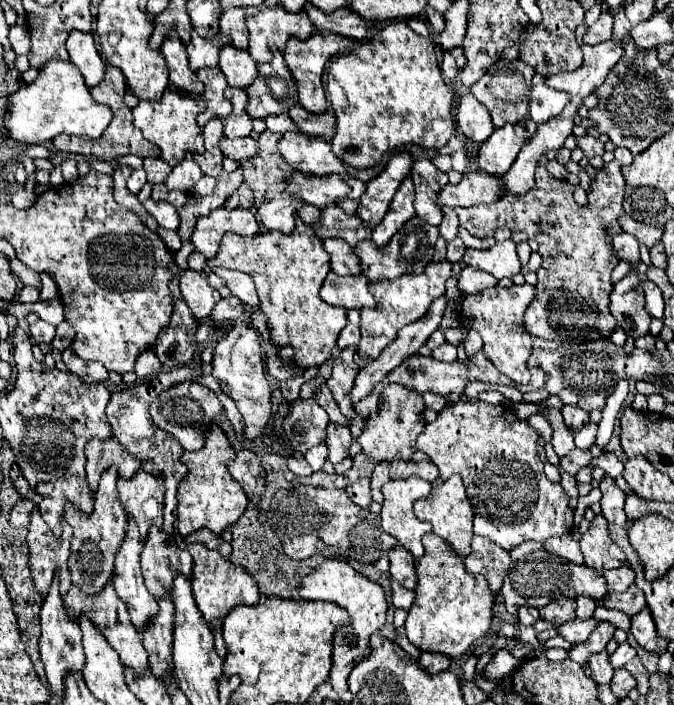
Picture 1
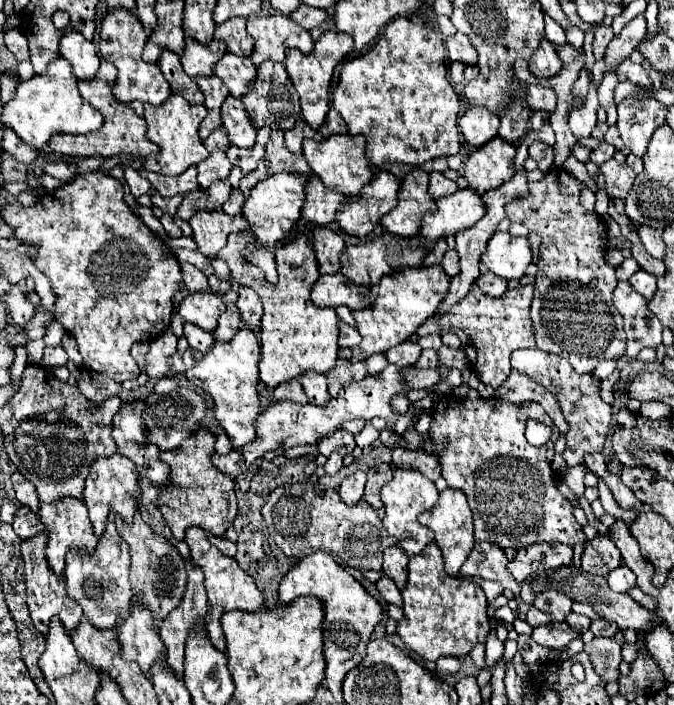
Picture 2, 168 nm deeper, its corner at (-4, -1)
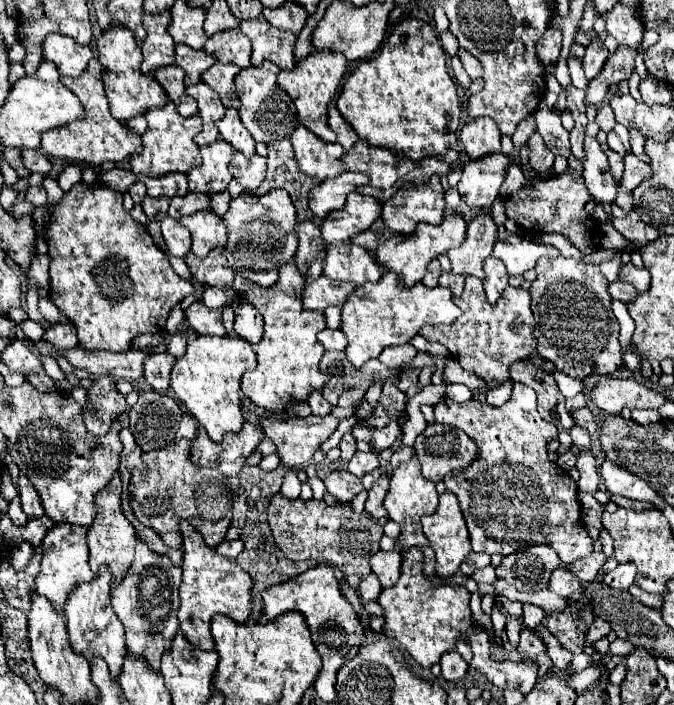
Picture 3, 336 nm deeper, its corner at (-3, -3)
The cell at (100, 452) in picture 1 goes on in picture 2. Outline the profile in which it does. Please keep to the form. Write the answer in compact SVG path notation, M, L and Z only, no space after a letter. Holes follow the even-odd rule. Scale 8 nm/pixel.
M113 454L111 458L97 458L93 462L89 478L85 480L85 506L89 508L89 520L93 524L93 534L101 538L101 532L105 532L107 516L113 512L121 516L123 522L133 522L133 516L137 512L137 496L139 496L139 484L137 484L137 470L129 458L121 454Z

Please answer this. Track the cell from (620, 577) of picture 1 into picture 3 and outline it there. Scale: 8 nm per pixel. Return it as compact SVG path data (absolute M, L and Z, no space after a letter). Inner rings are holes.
M618 564L612 572L604 574L604 582L610 588L618 588L618 590L628 590L634 584L634 578L636 578L634 564Z

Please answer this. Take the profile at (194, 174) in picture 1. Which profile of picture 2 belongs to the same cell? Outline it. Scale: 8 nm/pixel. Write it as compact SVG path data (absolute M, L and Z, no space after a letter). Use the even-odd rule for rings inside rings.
M191 166L187 172L183 172L179 176L153 174L153 172L147 172L147 170L141 168L141 176L147 178L161 196L187 194L187 192L191 192L191 190L197 188L197 170L195 170L195 166Z

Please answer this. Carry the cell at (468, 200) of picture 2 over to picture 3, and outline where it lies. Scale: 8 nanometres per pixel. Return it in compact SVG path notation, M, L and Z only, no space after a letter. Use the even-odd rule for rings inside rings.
M452 212L452 214L444 216L444 220L440 224L436 224L436 226L434 224L418 224L418 228L410 236L406 236L404 240L398 240L398 236L396 236L396 238L390 238L390 240L382 242L376 248L374 256L388 270L392 270L396 274L402 274L402 282L406 286L412 286L412 284L416 284L416 282L420 282L424 278L426 266L428 266L428 262L432 258L438 258L440 254L446 254L450 248L458 248L458 246L464 244L466 230L468 230L466 220L460 214Z

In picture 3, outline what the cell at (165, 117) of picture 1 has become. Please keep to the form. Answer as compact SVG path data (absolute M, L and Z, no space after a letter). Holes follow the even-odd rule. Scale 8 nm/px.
M168 102L162 108L150 108L146 112L146 120L148 120L148 130L142 136L144 152L130 160L134 174L144 174L144 176L154 176L156 178L156 176L172 174L172 172L186 174L190 168L200 166L198 144L194 142L196 134L202 130L202 120L200 120L198 114L190 116L190 118L184 118L184 116L178 114L176 104Z

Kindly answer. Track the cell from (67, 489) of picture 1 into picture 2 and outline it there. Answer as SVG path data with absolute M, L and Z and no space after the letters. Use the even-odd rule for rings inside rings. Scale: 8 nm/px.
M63 498L59 502L53 503L40 503L39 516L41 516L41 522L47 530L47 548L45 548L45 560L49 564L49 570L55 574L55 576L63 576L65 574L65 556L69 550L75 550L75 552L81 552L81 554L91 554L91 550L97 546L97 538L93 536L93 526L89 522L89 514L87 514L87 508L83 502L79 500L73 500L73 498Z

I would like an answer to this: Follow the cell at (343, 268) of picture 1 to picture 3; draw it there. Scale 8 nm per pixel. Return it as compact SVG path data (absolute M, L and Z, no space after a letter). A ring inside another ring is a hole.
M314 220L298 222L298 250L294 256L294 262L304 278L318 278L324 270L324 258L326 258L326 244L322 238L322 230Z

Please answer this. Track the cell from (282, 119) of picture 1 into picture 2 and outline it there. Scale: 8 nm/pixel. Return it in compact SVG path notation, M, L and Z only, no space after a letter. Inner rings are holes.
M301 120L299 126L295 126L293 130L285 132L285 146L289 152L301 156L301 146L303 146L303 130L307 128L307 124Z

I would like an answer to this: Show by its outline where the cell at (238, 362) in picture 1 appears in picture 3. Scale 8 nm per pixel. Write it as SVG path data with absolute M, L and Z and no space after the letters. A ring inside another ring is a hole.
M198 336L188 342L188 350L176 360L170 376L170 386L188 412L202 424L214 442L220 442L224 434L238 434L244 424L240 382L242 374L256 368L256 352L244 338L208 338Z

